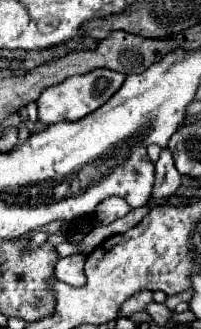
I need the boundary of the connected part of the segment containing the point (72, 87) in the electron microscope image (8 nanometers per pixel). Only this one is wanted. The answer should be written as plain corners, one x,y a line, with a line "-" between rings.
95,69
87,75
69,77
67,81
63,81
55,87
47,87
39,95
39,99
37,99
37,119
45,125
53,125
53,123
59,123
59,121
79,121
85,115
99,109
105,101
109,101
111,95
123,85
123,81
125,81
123,73
109,71
109,69

